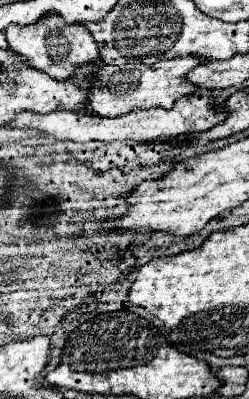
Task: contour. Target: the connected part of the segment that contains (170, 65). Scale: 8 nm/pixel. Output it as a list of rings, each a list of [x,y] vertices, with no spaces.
[[[185,56],[185,58],[173,58],[173,60],[159,60],[151,66],[145,66],[141,62],[137,64],[125,64],[125,66],[105,66],[101,64],[95,80],[91,82],[91,92],[87,102],[83,102],[85,110],[99,116],[121,116],[137,108],[171,108],[179,98],[191,96],[197,92],[197,86],[193,86],[185,74],[199,66],[203,60],[197,56]]]

